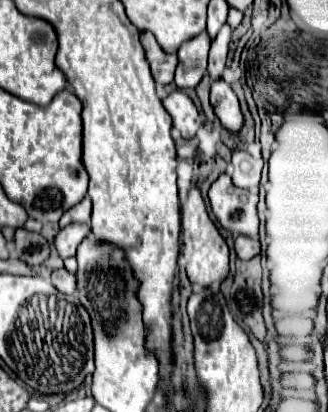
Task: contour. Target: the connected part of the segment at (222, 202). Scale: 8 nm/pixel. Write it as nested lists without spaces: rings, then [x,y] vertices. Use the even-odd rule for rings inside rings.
[[[221,175],[211,185],[209,199],[221,227],[259,239],[259,195],[235,187],[229,175]]]

